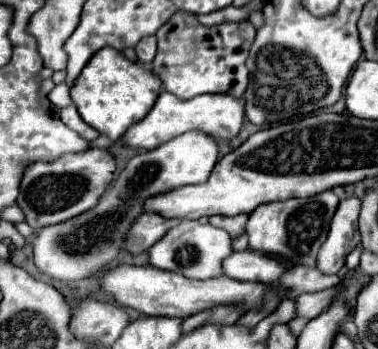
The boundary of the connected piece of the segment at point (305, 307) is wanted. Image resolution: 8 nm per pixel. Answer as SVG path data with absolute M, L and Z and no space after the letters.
M342 285L326 289L326 291L318 291L318 293L304 293L296 299L298 303L298 317L306 317L306 319L314 319L316 315L320 315L322 311L326 311L326 307L332 303L332 299L341 291Z

